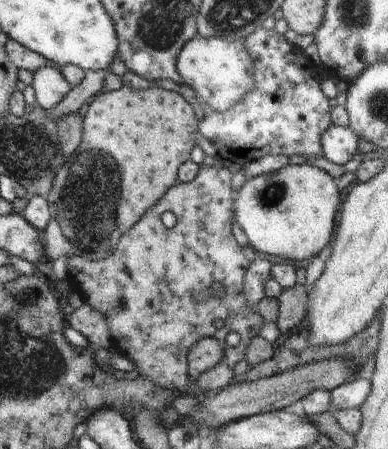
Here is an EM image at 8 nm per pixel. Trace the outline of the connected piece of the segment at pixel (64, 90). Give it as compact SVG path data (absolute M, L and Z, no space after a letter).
M53 64L37 70L31 86L36 97L36 104L44 110L55 108L57 104L61 104L72 88L59 72L59 67Z

